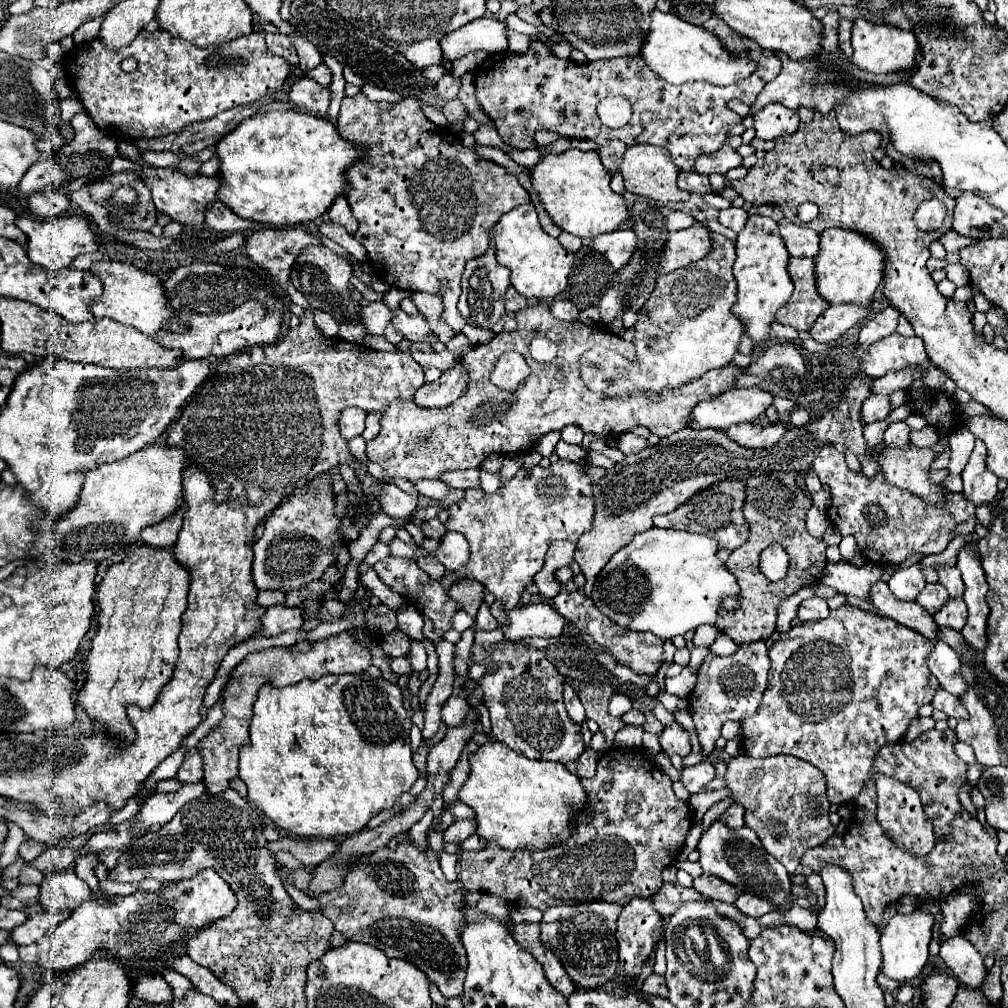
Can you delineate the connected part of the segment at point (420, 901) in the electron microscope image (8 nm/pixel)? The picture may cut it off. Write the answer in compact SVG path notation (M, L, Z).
M400 846L396 850L382 848L362 860L360 864L352 864L352 872L348 872L348 880L336 892L326 892L316 896L322 904L322 914L334 922L334 928L342 932L352 942L366 942L380 948L390 958L402 958L418 966L432 984L438 986L444 998L460 996L462 984L466 978L466 950L460 940L462 928L468 924L462 908L466 906L464 890L458 882L448 882L440 870L438 856L432 852L418 852L416 846Z

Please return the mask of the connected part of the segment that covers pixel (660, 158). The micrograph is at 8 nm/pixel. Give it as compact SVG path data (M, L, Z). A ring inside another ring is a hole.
M636 144L632 148L626 150L624 160L620 164L620 172L624 174L624 184L626 190L638 196L646 196L658 202L682 202L688 200L690 194L686 190L680 190L676 186L676 176L678 176L678 168L670 158L670 152L652 144Z

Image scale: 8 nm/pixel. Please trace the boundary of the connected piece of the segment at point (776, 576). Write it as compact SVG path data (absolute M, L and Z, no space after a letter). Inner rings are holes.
M772 544L772 548L766 548L762 552L760 568L764 576L768 576L768 580L782 580L789 568L788 554L778 544Z

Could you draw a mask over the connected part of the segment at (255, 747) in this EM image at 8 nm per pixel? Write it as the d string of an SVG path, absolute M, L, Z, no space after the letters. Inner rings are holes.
M326 674L318 680L302 680L292 686L284 688L272 688L270 684L264 684L264 688L258 692L256 704L254 704L254 716L250 722L250 744L240 748L240 780L248 788L248 800L254 802L280 830L284 830L288 836L348 836L354 832L360 832L366 828L370 818L380 814L382 810L390 810L402 792L408 792L412 784L418 778L418 768L412 762L412 748L410 748L410 726L412 720L402 708L402 694L398 684L390 684L384 678L370 678L368 674L352 676L352 674Z

